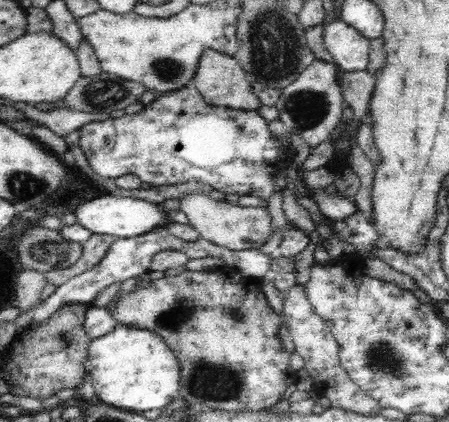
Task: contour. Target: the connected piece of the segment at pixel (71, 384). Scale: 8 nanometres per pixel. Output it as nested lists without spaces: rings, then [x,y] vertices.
[[[89,304],[64,306],[46,322],[39,325],[32,322],[11,340],[3,364],[10,394],[43,399],[54,396],[58,390],[80,389],[92,340],[83,327],[89,307]]]

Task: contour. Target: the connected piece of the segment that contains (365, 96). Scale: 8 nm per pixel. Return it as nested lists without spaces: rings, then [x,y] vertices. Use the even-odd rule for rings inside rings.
[[[368,70],[344,72],[340,84],[342,95],[356,117],[368,111],[375,84],[376,77]]]

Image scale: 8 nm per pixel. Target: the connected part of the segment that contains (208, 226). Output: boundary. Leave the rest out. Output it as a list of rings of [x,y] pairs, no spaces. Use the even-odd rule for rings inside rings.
[[[198,189],[178,200],[180,210],[186,214],[190,226],[199,232],[200,238],[230,250],[258,250],[271,234],[271,213],[267,207],[240,206],[228,201],[216,201],[210,194],[198,193]]]

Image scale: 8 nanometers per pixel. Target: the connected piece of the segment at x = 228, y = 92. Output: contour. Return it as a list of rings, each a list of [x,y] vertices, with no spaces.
[[[206,50],[200,58],[194,84],[205,102],[212,106],[244,111],[257,111],[262,106],[260,99],[252,91],[249,75],[244,72],[240,64],[233,56],[221,54],[216,50]]]

